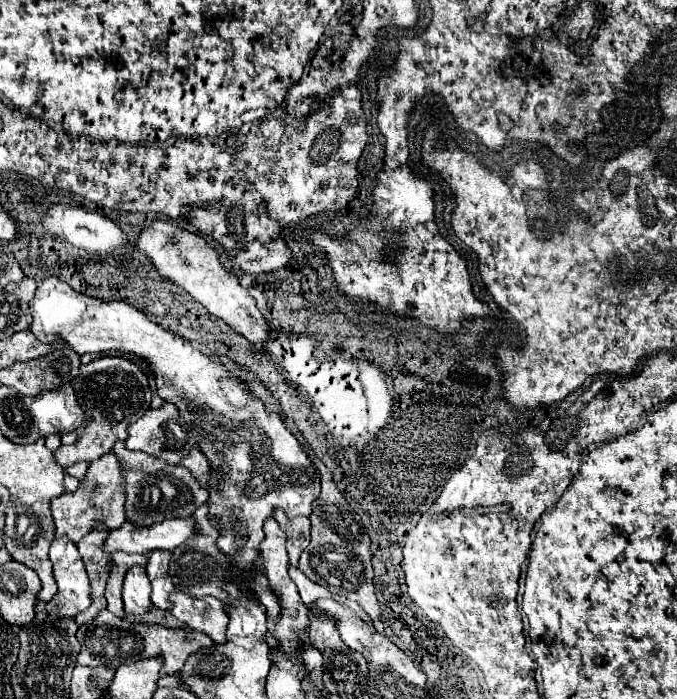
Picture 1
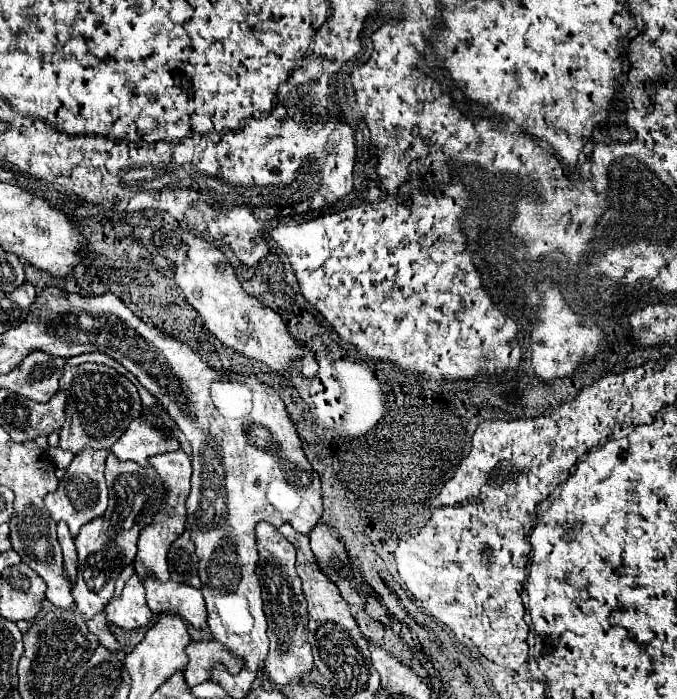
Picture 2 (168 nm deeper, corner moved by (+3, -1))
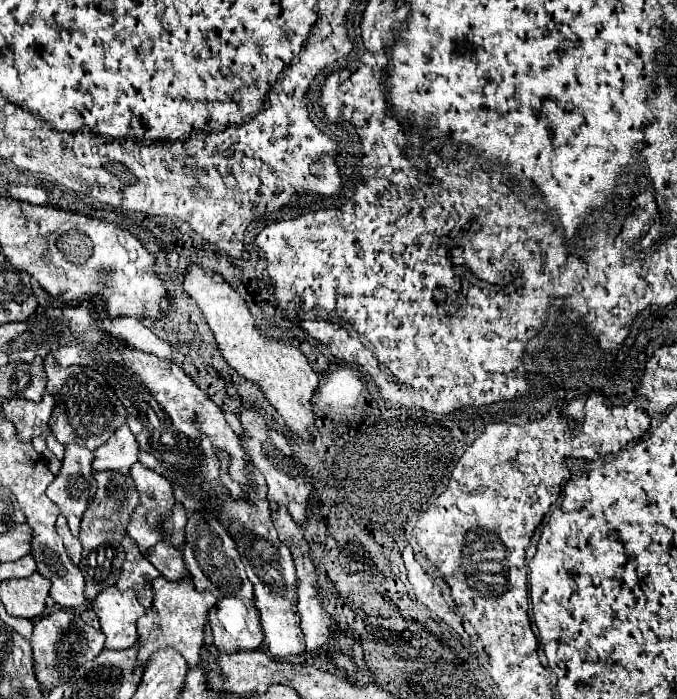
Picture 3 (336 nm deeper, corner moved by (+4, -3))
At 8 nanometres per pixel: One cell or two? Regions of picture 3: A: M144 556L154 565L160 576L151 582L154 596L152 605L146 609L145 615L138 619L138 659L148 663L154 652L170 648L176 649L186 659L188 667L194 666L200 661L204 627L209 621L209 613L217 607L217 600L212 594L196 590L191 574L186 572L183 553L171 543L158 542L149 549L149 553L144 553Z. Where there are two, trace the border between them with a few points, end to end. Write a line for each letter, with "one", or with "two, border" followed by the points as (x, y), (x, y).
A: two, border (186, 572), (177, 579), (166, 579), (160, 576)

